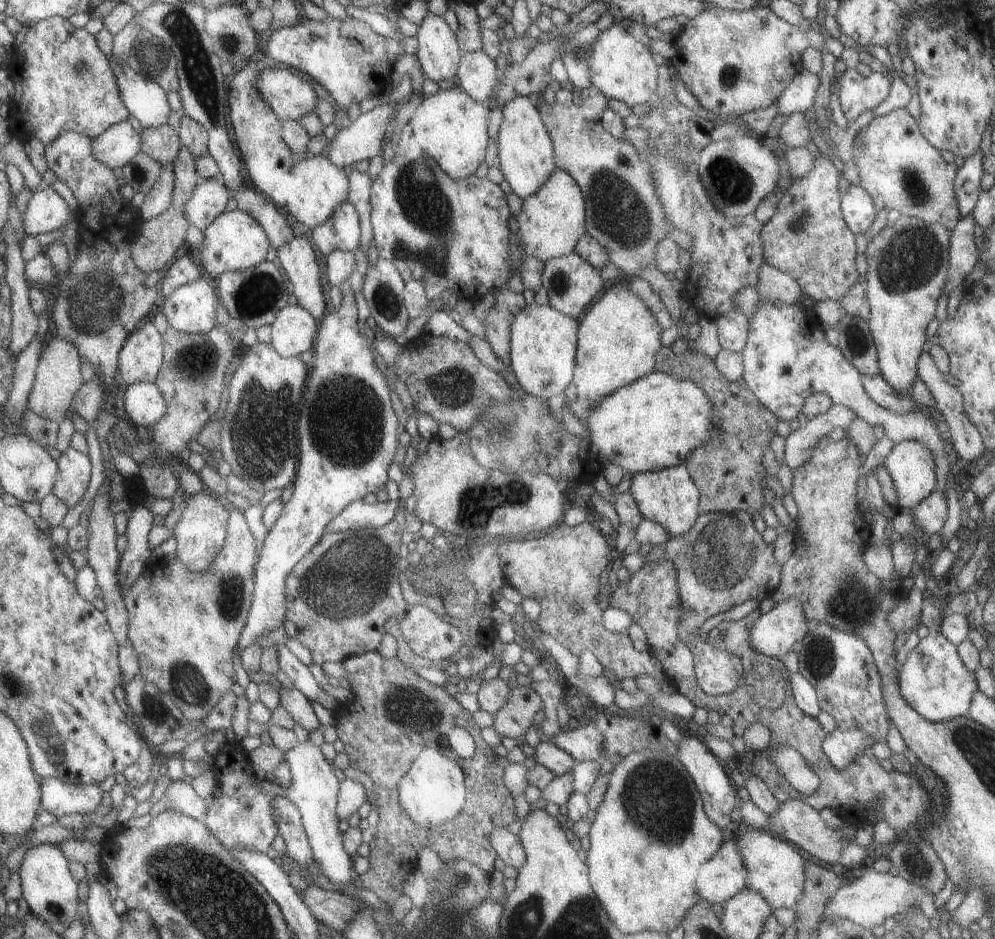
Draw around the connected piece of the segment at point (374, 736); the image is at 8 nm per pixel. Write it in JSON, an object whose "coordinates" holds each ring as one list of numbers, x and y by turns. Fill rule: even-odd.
{"coordinates":[[371,651,361,655,355,655,343,661,344,670,350,674,348,681,353,688,352,706,349,710,349,718,341,718,341,738,345,738,345,752,350,760,350,766,365,772,374,782,376,793,376,808,379,812,377,827,369,846,369,868,362,874,356,875,354,885,357,888,366,888,374,892,389,909,404,895,403,881,412,868,417,868,418,854,424,848,431,848,444,860,445,864,452,860,468,860,489,876,493,872,493,860,496,858,495,850,489,844,489,832,495,827,506,827,517,818,513,798,509,790,505,788,501,776,503,770,496,763,497,756,493,754,491,746,487,745,479,736,479,726,473,721,473,712,463,708,461,703,453,696,445,692,442,685,427,682,423,676,419,676,414,668,408,667,398,656,385,658,377,651],[455,727,465,728,473,735,474,751,469,758,460,758,457,762,463,767,467,785,467,804,459,818,455,818,447,824,434,829,419,827,416,822,401,808,400,803,400,782,405,774,412,768,417,757,428,747,437,747,447,754,451,754,450,746,443,742,447,735]]}

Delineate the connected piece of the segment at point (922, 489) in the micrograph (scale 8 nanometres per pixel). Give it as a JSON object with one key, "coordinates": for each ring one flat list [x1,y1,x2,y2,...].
{"coordinates":[[917,440,895,443,882,465,897,494,898,508,911,508,935,489,935,464,931,452]]}

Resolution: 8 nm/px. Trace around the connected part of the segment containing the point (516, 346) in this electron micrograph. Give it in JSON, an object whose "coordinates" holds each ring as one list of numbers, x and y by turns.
{"coordinates":[[535,302,525,305,513,318,509,330,509,365,516,381,525,394,539,396,547,401,571,382,576,352,578,321,565,316,547,305]]}

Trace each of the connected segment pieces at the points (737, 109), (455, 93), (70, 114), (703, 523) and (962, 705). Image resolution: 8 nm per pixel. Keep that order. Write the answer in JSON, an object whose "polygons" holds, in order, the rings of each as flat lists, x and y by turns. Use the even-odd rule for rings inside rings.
{"polygons":[[[710,6,701,10,699,14,689,18,687,24,683,25,683,30,676,36,673,40,673,46,676,50,676,55,669,60,670,66,674,68,674,72,679,80,683,82,684,87,691,92,693,97,697,100,699,106,711,112,713,115,729,115,740,117,741,114,745,112,750,112,753,109,757,108,767,108,779,98,782,90,785,90,787,83,800,71,800,54,803,52,803,49,809,45,809,34,808,30,803,30,799,28,798,25,787,24,783,20,779,20,777,16,769,10,768,6,755,6,749,10,731,10,731,9,722,9,716,6]],[[454,86,449,89,441,89,433,96,427,97,417,107,413,116,408,120,408,136,419,143,425,152,435,158,439,166,443,168,451,178,463,180,473,176,475,168,483,162,485,146,487,146,487,105,479,104,470,94,467,94,461,87]],[[63,16,49,17,28,27,25,42,9,53,7,70,16,89,9,116,11,137,24,142,38,138,45,146,49,146,65,132,75,131,95,139,111,126,127,120,130,112,121,98,112,61,109,56,105,58,94,34,87,32,87,28,76,28]],[[741,510,729,512,729,514,722,512,700,514,687,532,670,538,660,549,652,546,649,554,644,558,646,563,669,560,674,566,679,595,677,638,689,650,695,650,699,644,703,644,705,638,699,636,697,630,705,620,745,600,755,598,761,601,769,597,780,582,780,565,773,558,772,545,763,541,761,534,753,528,752,518,747,512,741,512]],[[931,628,927,636,919,639,915,648,902,653,897,686,901,698,909,704,909,708,929,722,943,722,965,716,972,694,978,690,976,678,973,672,963,666,956,646,935,628]]]}

